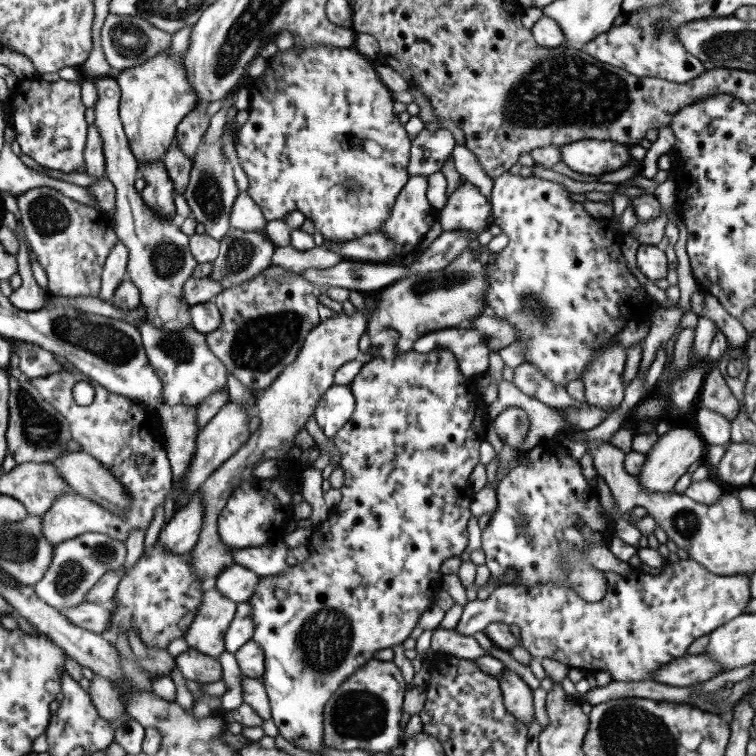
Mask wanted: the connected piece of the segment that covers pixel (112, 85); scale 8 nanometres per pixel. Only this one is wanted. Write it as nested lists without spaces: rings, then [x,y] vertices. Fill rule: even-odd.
[[[99,76],[99,78],[89,79],[97,90],[98,100],[93,109],[93,125],[97,127],[97,133],[103,139],[103,158],[105,178],[115,187],[114,208],[113,208],[113,233],[116,240],[121,242],[127,248],[127,266],[126,277],[139,289],[139,303],[145,309],[145,320],[157,327],[163,327],[167,331],[175,332],[183,327],[191,327],[190,317],[186,316],[189,312],[189,306],[183,300],[183,282],[189,278],[189,274],[193,273],[197,261],[193,259],[188,247],[188,237],[179,231],[179,227],[175,226],[169,217],[161,217],[157,211],[147,207],[139,195],[139,191],[133,188],[133,181],[138,176],[138,166],[129,149],[127,138],[120,118],[118,117],[118,101],[120,100],[120,91],[117,87],[115,78]]]

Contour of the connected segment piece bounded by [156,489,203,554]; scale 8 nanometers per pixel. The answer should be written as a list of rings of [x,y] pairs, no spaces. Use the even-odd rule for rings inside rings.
[[[193,492],[192,500],[163,523],[156,537],[157,543],[167,548],[171,554],[190,552],[199,539],[199,529],[203,523],[203,508],[200,493]]]

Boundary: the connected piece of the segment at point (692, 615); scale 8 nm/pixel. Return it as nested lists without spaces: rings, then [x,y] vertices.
[[[691,558],[666,562],[661,567],[660,574],[643,574],[636,569],[627,576],[611,572],[602,572],[602,576],[607,590],[598,603],[585,602],[571,587],[556,586],[551,582],[530,587],[524,587],[524,584],[497,586],[485,600],[467,601],[453,631],[472,635],[481,632],[491,622],[515,624],[520,630],[521,646],[537,660],[550,658],[569,668],[594,673],[605,670],[613,681],[643,681],[651,679],[651,671],[655,671],[657,667],[686,654],[686,649],[693,640],[743,614],[743,608],[750,598],[747,577],[710,574]]]

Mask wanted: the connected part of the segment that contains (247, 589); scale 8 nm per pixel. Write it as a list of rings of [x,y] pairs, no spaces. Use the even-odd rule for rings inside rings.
[[[233,564],[226,567],[215,579],[215,589],[235,604],[245,602],[251,596],[260,577],[251,570]]]

